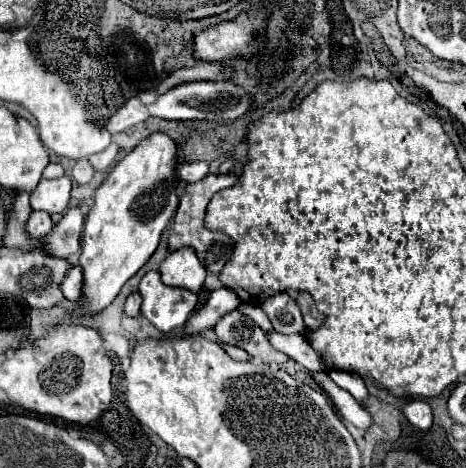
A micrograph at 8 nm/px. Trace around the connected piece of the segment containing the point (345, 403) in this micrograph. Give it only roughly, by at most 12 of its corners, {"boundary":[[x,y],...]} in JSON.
{"boundary":[[331,379],[321,387],[333,397],[345,421],[357,429],[371,427],[371,415],[351,393]]}

